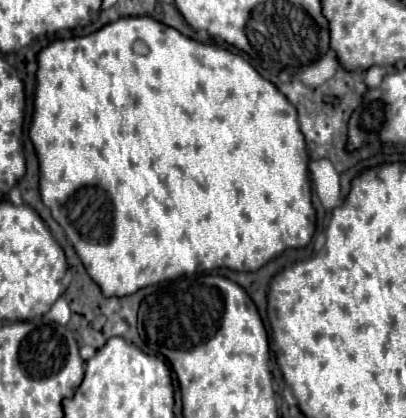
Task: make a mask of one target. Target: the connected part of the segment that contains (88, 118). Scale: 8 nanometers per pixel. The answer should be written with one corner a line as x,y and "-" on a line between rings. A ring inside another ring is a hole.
148,16
120,18
102,30
68,40
54,40
38,54
34,118
30,126
30,140
40,162
40,194
50,208
54,220
62,226
66,238
72,242
90,278
100,286
104,296
130,296
146,286
174,280
186,274
206,274
216,268
230,268
236,272
256,272
288,248
304,248
316,232
316,210
312,206
310,186
310,156
306,140
300,130
296,108
278,88
264,80
240,54
210,44
200,44
182,36
178,30
160,24
-
144,42
148,54
136,54
134,44

